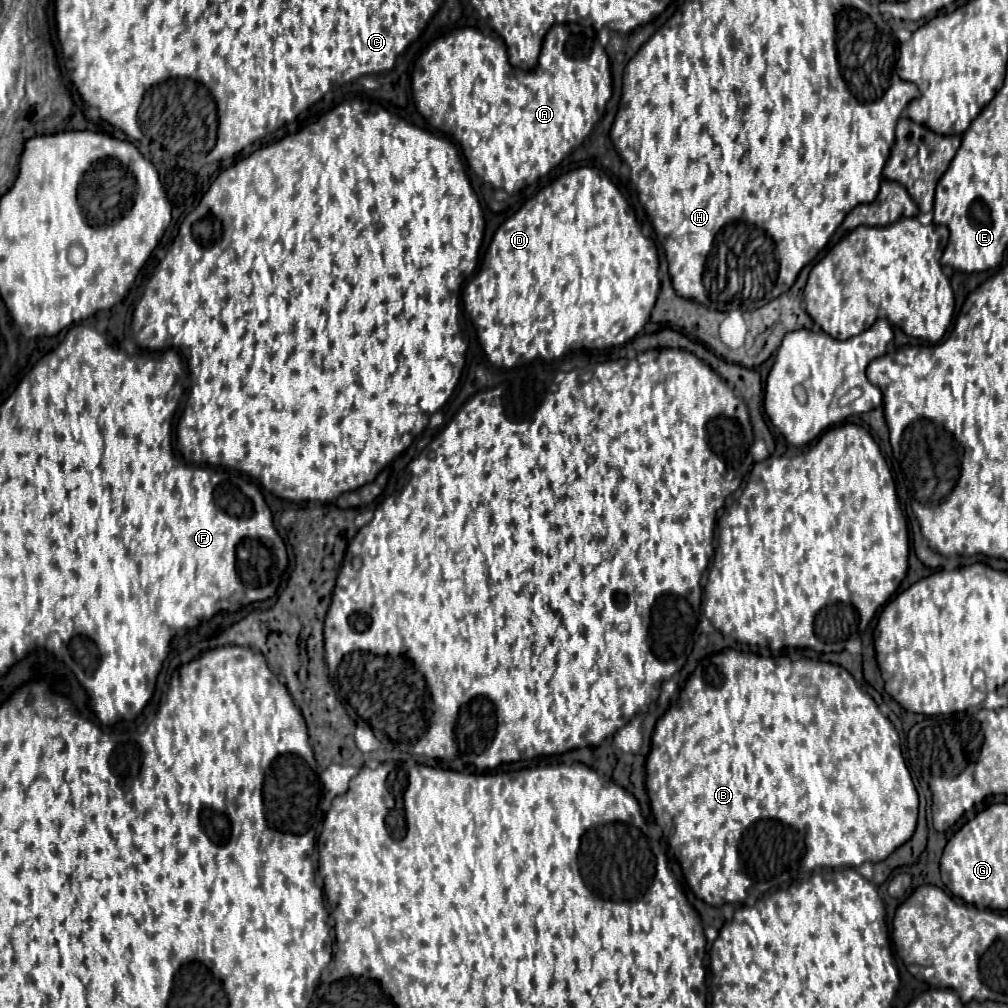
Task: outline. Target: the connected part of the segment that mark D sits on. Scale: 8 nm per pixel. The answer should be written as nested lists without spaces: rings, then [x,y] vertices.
[[[581,167],[575,171],[569,171],[567,175],[559,177],[553,181],[553,185],[541,189],[533,199],[529,199],[511,219],[507,219],[497,233],[493,235],[489,249],[482,260],[477,274],[471,279],[471,283],[463,291],[463,305],[465,311],[469,313],[471,319],[475,319],[475,329],[481,339],[483,351],[487,353],[491,365],[495,367],[519,367],[525,363],[531,363],[535,359],[559,359],[569,351],[579,351],[579,349],[607,349],[607,347],[617,347],[627,341],[631,341],[649,321],[651,309],[655,307],[657,293],[659,293],[659,259],[655,243],[645,237],[641,227],[637,222],[635,213],[619,193],[619,189],[611,183],[611,179],[601,171],[601,169],[591,169],[591,167]]]

